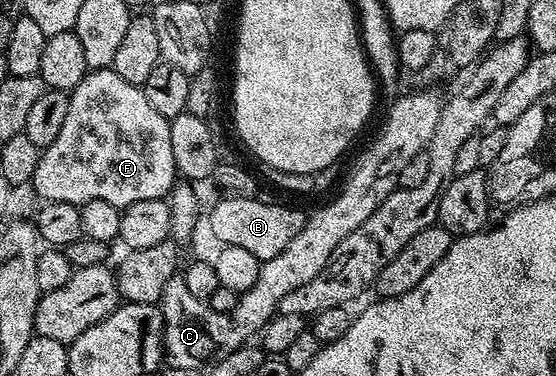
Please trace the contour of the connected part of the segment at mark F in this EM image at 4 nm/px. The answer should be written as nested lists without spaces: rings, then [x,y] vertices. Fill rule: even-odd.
[[[102,67],[96,71],[88,70],[87,76],[69,92],[69,114],[65,116],[65,121],[61,125],[61,133],[57,133],[57,141],[53,141],[53,145],[42,148],[37,161],[37,169],[33,173],[29,187],[30,190],[33,189],[40,195],[40,200],[49,203],[65,201],[82,205],[89,201],[109,201],[109,205],[122,209],[137,201],[153,201],[164,198],[171,194],[171,188],[176,186],[176,183],[177,172],[173,161],[173,144],[169,141],[169,120],[161,113],[157,113],[157,109],[153,109],[153,105],[149,105],[149,97],[145,97],[142,87],[125,81],[125,77],[119,76],[110,67]]]

